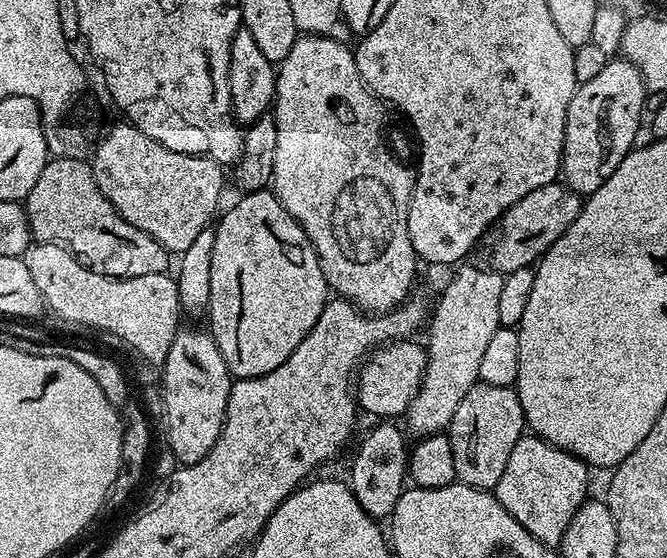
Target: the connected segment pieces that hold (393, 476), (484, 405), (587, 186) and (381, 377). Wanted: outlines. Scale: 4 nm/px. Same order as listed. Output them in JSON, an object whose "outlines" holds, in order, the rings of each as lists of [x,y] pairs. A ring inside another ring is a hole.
{"outlines":[[[[380,422],[364,436],[364,441],[356,448],[356,457],[352,460],[352,480],[350,487],[354,498],[378,522],[391,517],[394,506],[398,506],[398,498],[403,494],[408,476],[409,441],[405,433],[395,428],[395,423]]],[[[476,383],[470,394],[462,398],[446,430],[454,454],[457,481],[471,488],[495,489],[498,478],[502,478],[502,470],[506,470],[510,453],[514,451],[514,442],[518,442],[525,432],[524,411],[515,387]]],[[[612,58],[595,78],[590,78],[590,82],[579,85],[576,93],[570,98],[570,106],[566,110],[566,134],[564,135],[564,157],[560,163],[563,183],[567,184],[570,190],[574,190],[581,198],[592,195],[598,186],[618,170],[618,162],[626,158],[626,154],[631,152],[637,143],[636,135],[640,132],[640,119],[645,119],[644,96],[646,89],[642,74],[629,60],[623,58]]],[[[412,338],[391,341],[373,351],[360,365],[356,381],[356,403],[376,418],[403,417],[407,413],[410,402],[414,402],[414,394],[422,386],[422,378],[426,374],[428,354],[423,343],[415,344]]]]}

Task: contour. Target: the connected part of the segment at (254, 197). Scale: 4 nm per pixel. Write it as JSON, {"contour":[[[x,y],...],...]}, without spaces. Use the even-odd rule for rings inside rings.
{"contour":[[[261,190],[241,195],[239,198],[241,200],[224,217],[221,215],[214,224],[216,237],[214,238],[213,257],[210,263],[210,296],[206,320],[212,323],[210,325],[212,337],[218,350],[222,350],[222,358],[226,358],[226,366],[232,371],[233,377],[245,380],[262,374],[270,374],[270,370],[278,370],[278,366],[282,366],[282,362],[286,362],[286,358],[290,358],[290,354],[294,354],[294,350],[298,350],[302,338],[306,338],[306,334],[310,334],[310,330],[318,322],[325,304],[328,303],[330,289],[322,274],[318,254],[314,250],[306,230],[302,230],[302,226],[298,226],[298,222],[288,213],[286,206],[282,206],[282,202],[278,202],[276,195],[270,190]]]}

